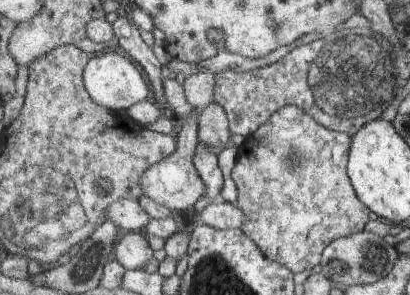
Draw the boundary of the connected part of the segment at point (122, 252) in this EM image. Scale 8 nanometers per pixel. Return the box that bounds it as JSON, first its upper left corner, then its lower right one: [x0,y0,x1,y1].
[114,231,155,270]

